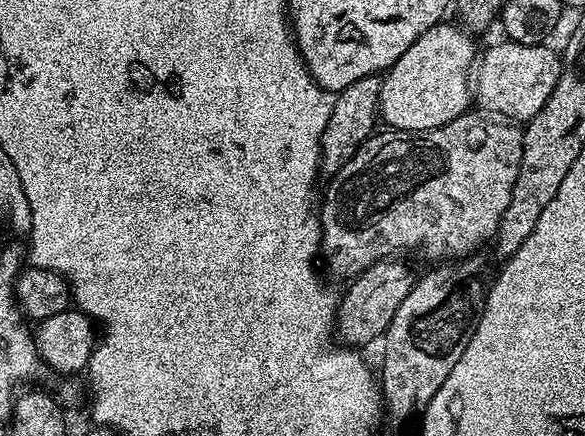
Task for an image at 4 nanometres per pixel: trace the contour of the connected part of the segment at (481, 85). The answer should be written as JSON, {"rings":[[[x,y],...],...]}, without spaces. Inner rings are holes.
{"rings":[[[510,41],[495,43],[487,52],[482,52],[477,63],[477,74],[473,79],[473,95],[480,103],[484,112],[495,117],[502,117],[507,121],[530,121],[538,111],[549,101],[557,81],[561,77],[563,61],[558,50],[547,47],[548,45],[517,44]]]}

